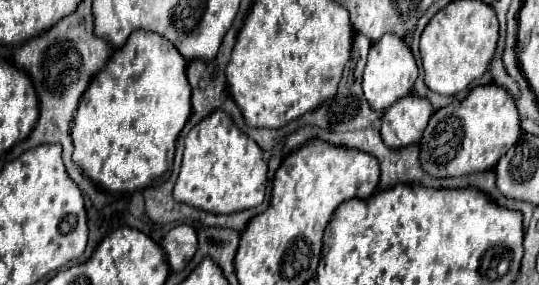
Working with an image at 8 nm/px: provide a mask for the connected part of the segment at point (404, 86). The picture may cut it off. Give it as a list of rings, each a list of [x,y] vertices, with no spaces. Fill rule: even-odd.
[[[386,33],[386,37],[382,37],[370,47],[368,61],[364,67],[364,79],[362,79],[364,97],[372,109],[384,111],[404,95],[412,93],[416,77],[418,77],[418,67],[410,47],[400,37],[394,37],[394,33]]]

